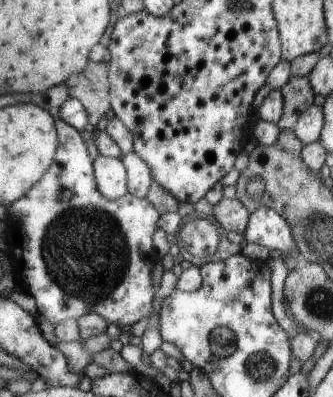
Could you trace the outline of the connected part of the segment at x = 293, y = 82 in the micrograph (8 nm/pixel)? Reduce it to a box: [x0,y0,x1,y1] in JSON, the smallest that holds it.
[276,76,315,130]

